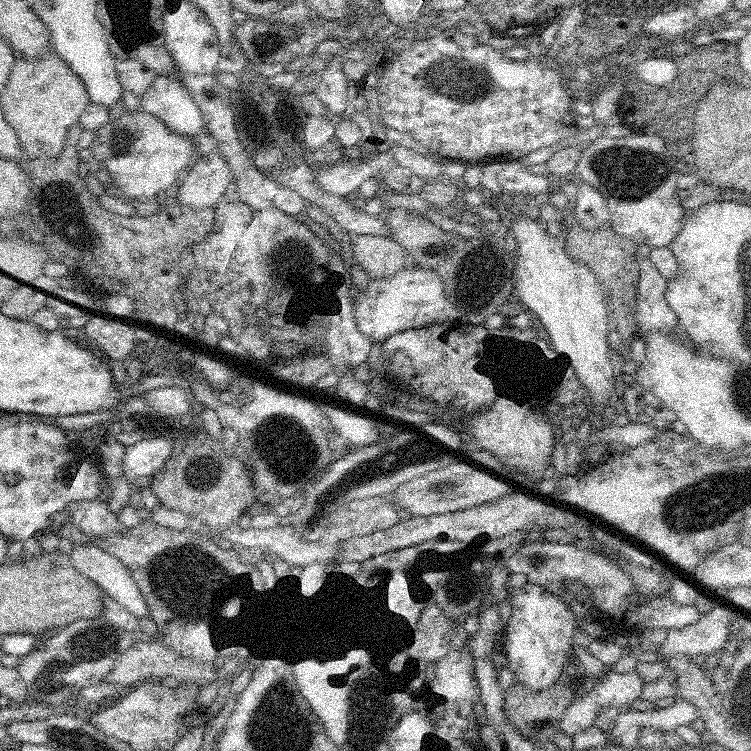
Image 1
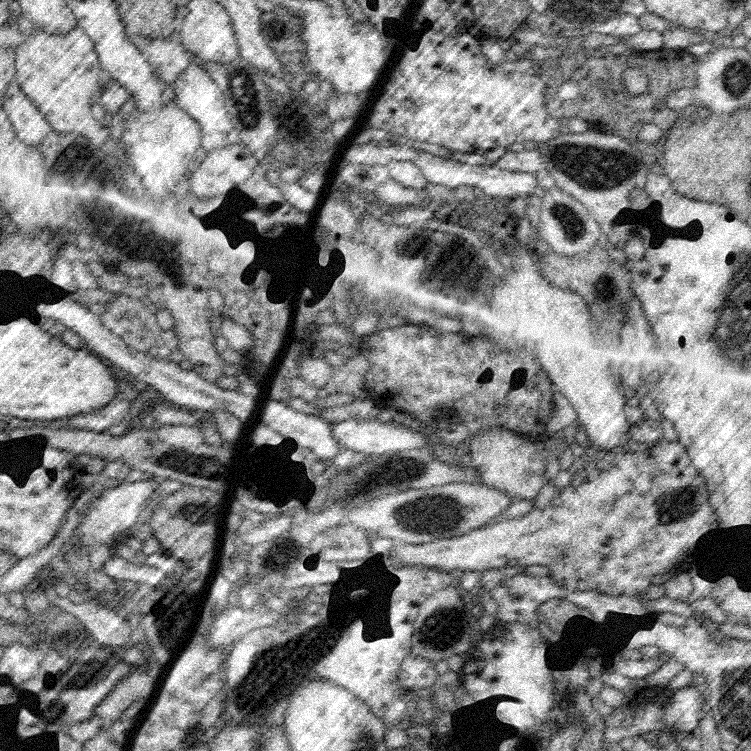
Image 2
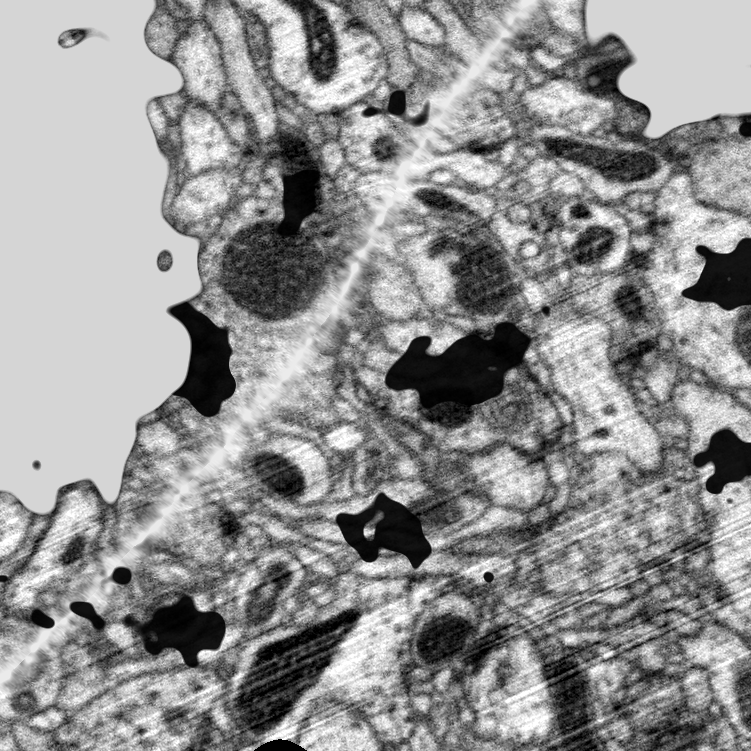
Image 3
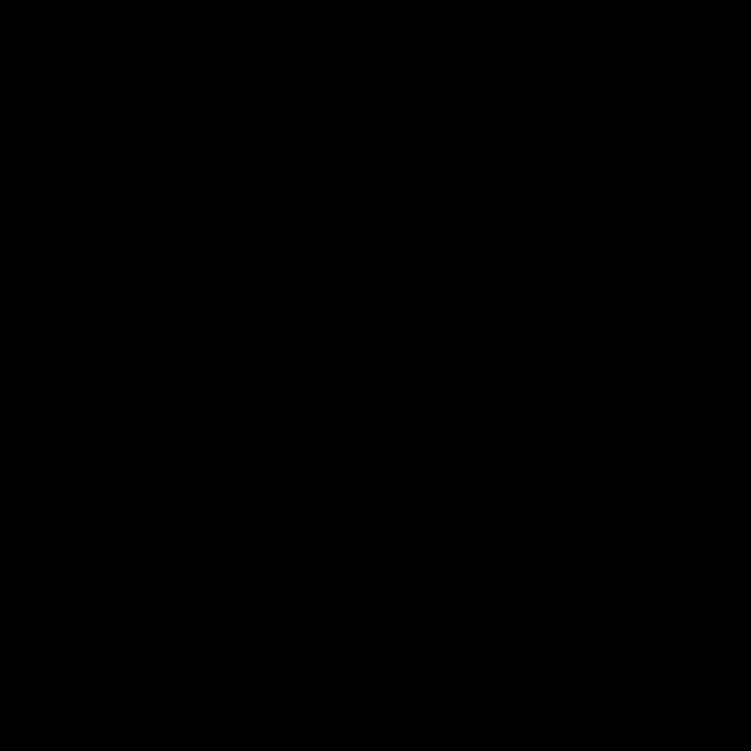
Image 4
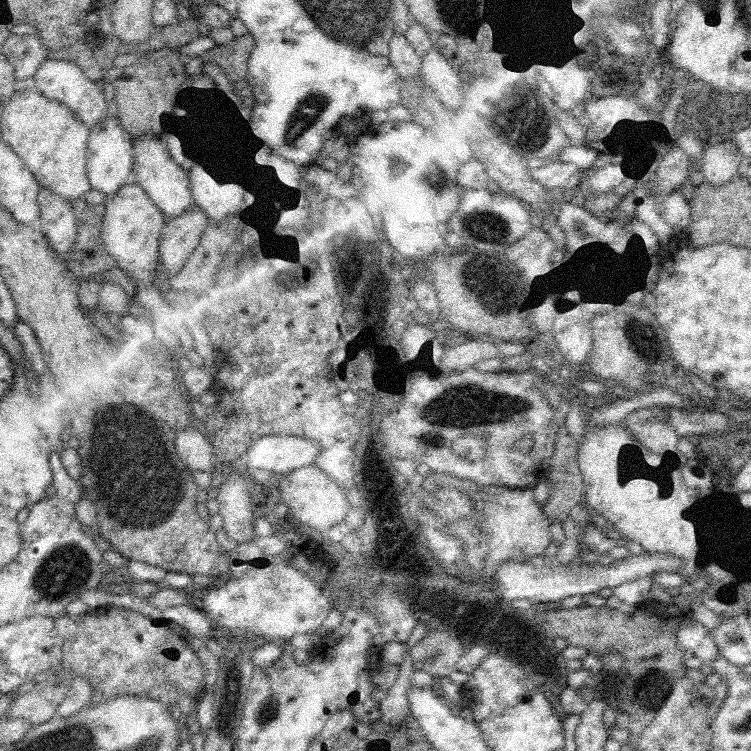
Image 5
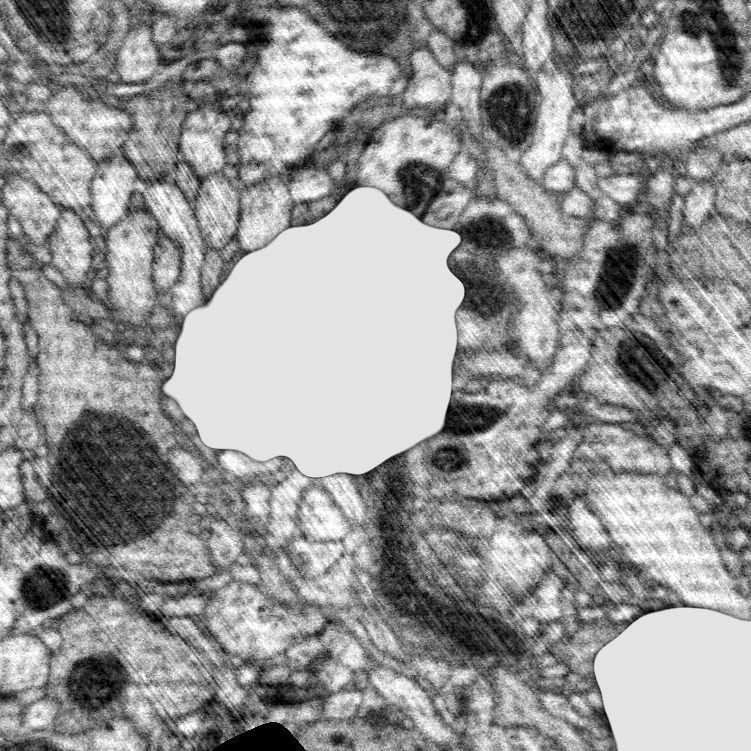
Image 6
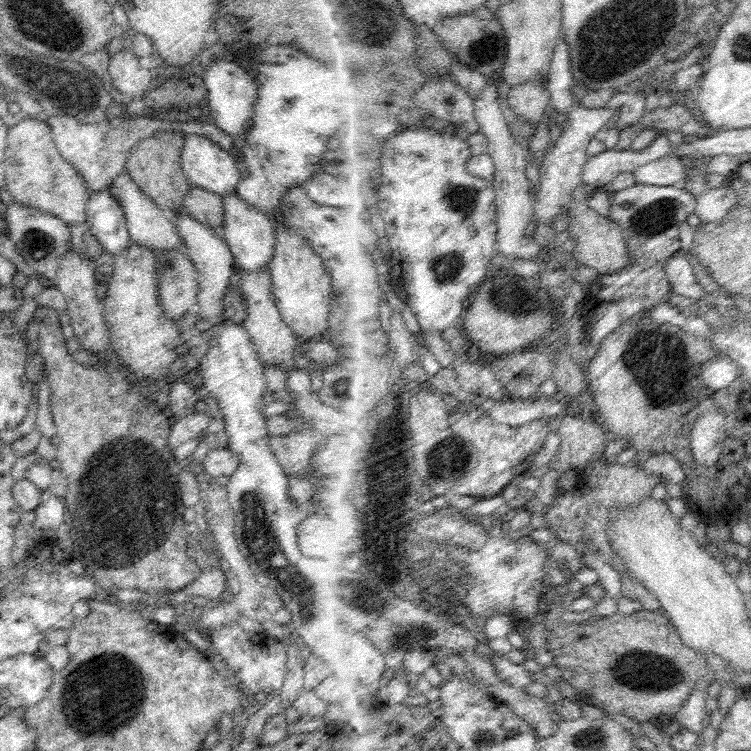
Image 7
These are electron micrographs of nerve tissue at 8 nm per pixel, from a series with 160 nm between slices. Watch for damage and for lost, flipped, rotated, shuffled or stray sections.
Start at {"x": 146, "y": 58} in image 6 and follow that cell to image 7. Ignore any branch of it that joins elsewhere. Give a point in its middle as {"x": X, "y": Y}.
{"x": 127, "y": 71}

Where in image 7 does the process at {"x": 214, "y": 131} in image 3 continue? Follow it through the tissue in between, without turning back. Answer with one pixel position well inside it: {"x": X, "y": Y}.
{"x": 250, "y": 234}

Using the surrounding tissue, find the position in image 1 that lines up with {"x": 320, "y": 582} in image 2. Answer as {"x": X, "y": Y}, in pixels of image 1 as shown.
{"x": 336, "y": 562}

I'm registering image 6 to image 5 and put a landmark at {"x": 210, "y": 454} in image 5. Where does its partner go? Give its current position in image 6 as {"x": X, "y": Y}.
{"x": 200, "y": 461}

